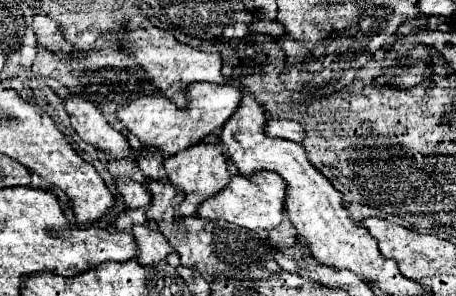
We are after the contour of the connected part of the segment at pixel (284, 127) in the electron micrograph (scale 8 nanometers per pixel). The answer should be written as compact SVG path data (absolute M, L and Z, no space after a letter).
M270 118L266 122L266 136L270 136L270 138L284 138L284 140L292 140L292 142L302 144L306 134L304 134L304 130L302 130L302 126L298 122Z

